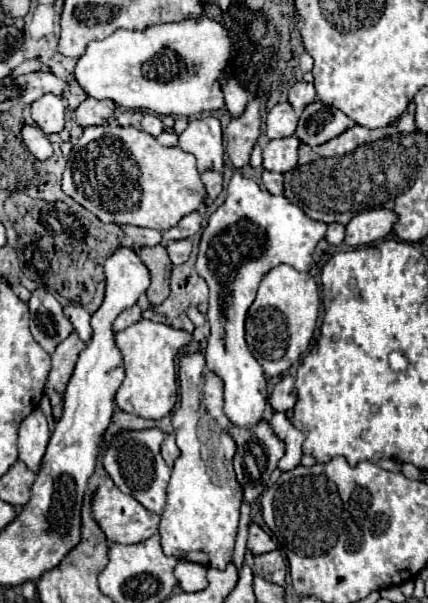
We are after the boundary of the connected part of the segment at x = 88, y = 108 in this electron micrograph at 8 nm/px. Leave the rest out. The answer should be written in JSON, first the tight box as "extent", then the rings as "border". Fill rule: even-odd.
{"extent":[74,97,114,127],"border":[[[86,97],[80,107],[74,111],[74,121],[78,127],[88,127],[88,125],[100,125],[114,113],[114,103],[110,99],[98,101],[94,97]]]}

